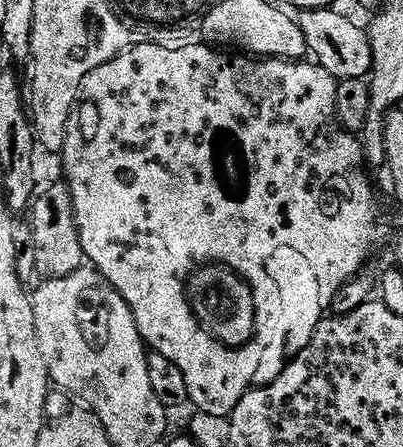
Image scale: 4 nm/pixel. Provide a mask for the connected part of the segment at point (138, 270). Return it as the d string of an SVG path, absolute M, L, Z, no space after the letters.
M162 26L155 34L148 34L152 36L146 37L141 44L140 41L133 43L128 51L98 66L84 79L84 83L80 85L78 106L73 108L72 117L68 120L62 159L64 172L68 175L66 183L72 191L74 214L85 261L101 272L114 286L114 290L118 290L118 294L124 296L145 345L151 351L162 354L162 358L170 358L170 362L174 362L174 366L182 370L191 407L196 407L197 413L206 416L228 418L257 379L256 364L260 360L262 346L259 342L253 342L242 348L228 348L201 328L192 312L192 303L188 301L186 291L186 281L192 275L194 265L203 266L209 262L224 264L249 284L256 307L256 336L263 338L270 334L268 291L272 288L268 276L264 276L266 250L275 250L276 244L289 244L315 264L340 264L339 279L351 280L367 265L364 263L371 258L372 251L376 248L376 239L380 236L380 208L376 205L376 192L372 189L372 180L368 177L370 172L364 163L364 148L353 133L340 127L336 119L336 78L315 62L256 59L247 54L229 54L204 42L195 44L190 29L188 26Z

